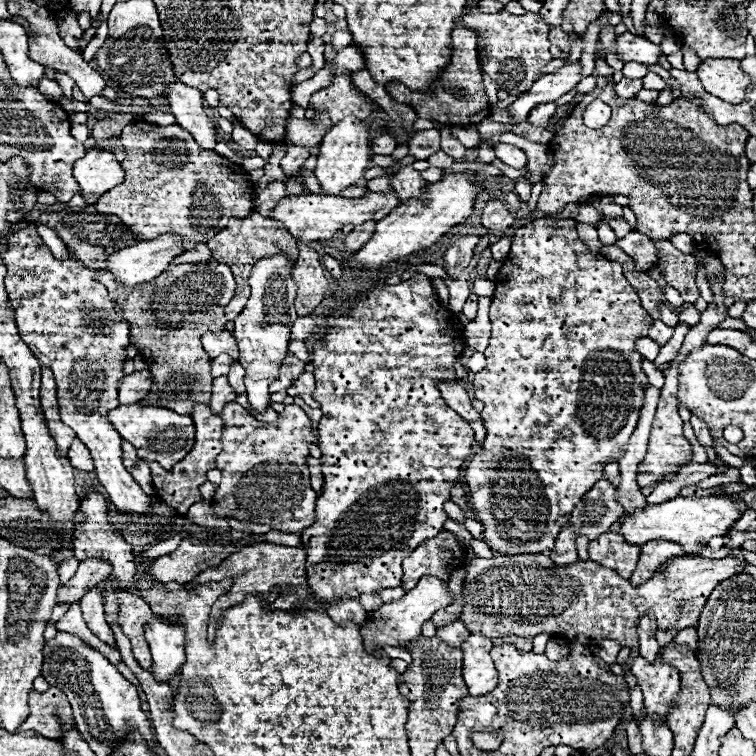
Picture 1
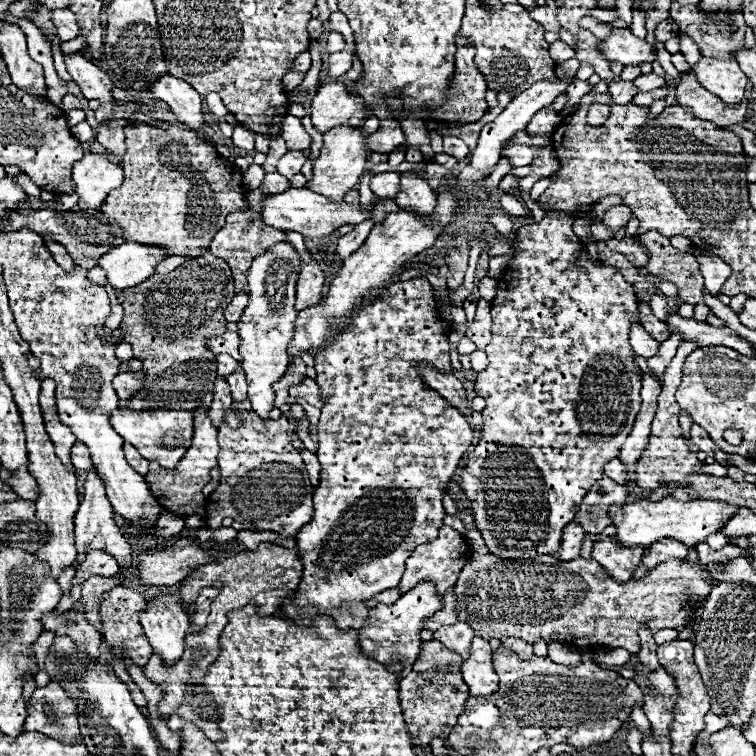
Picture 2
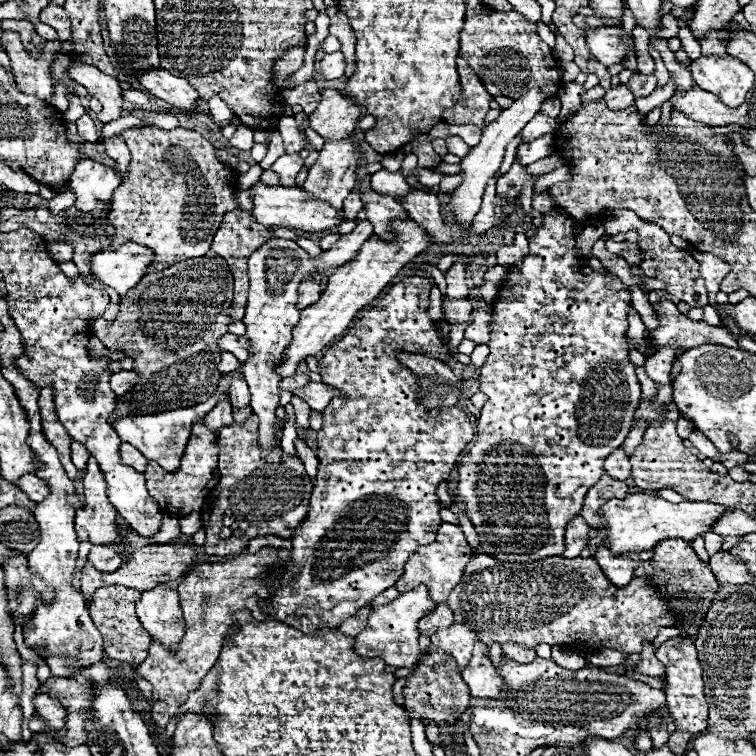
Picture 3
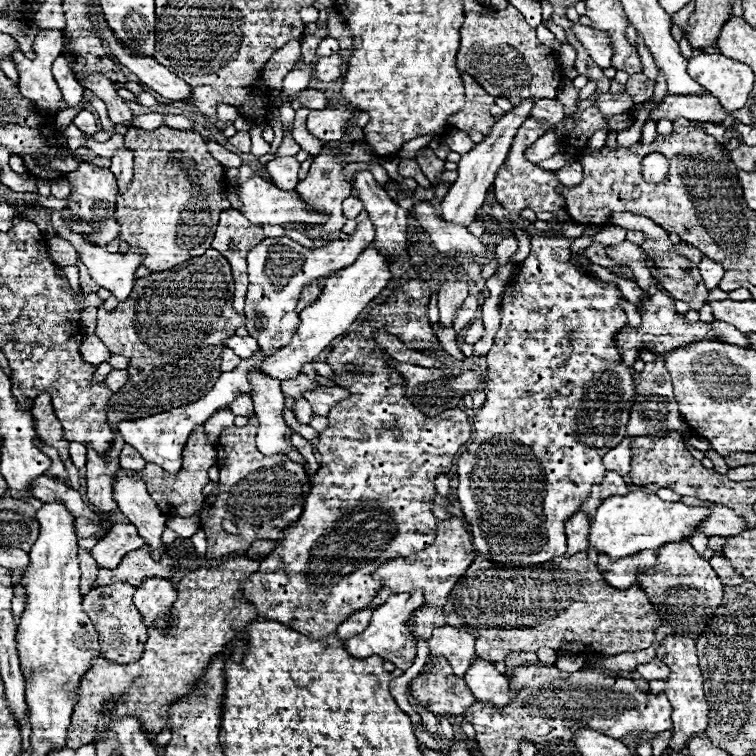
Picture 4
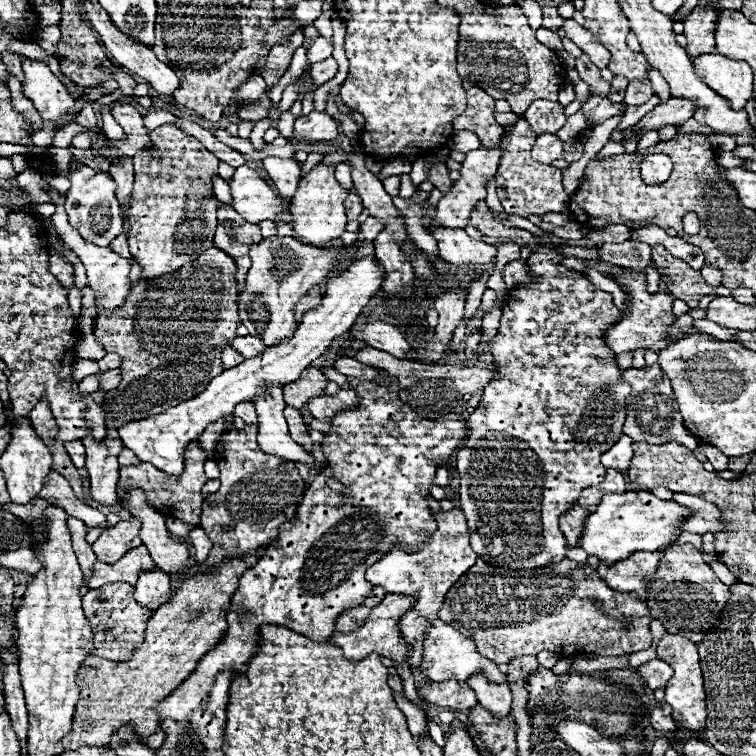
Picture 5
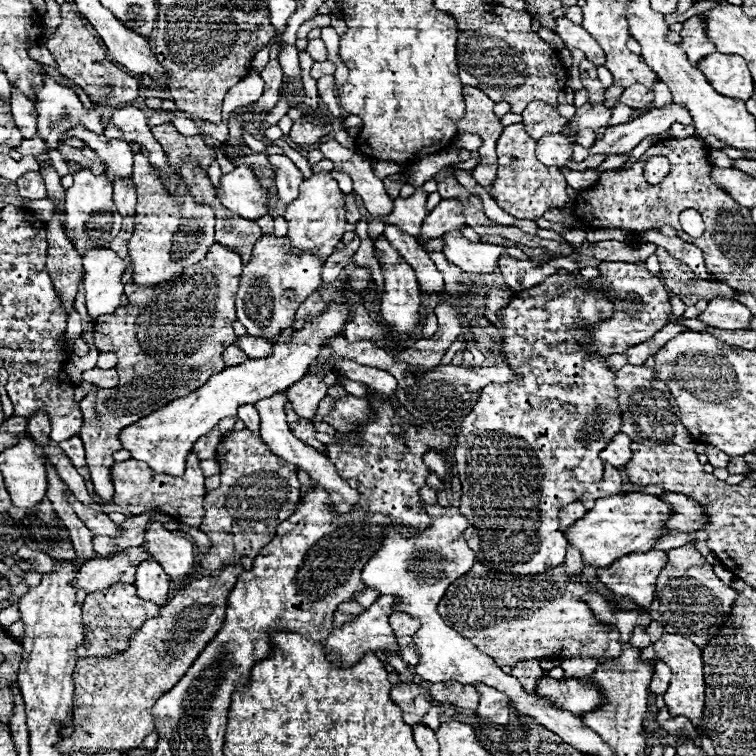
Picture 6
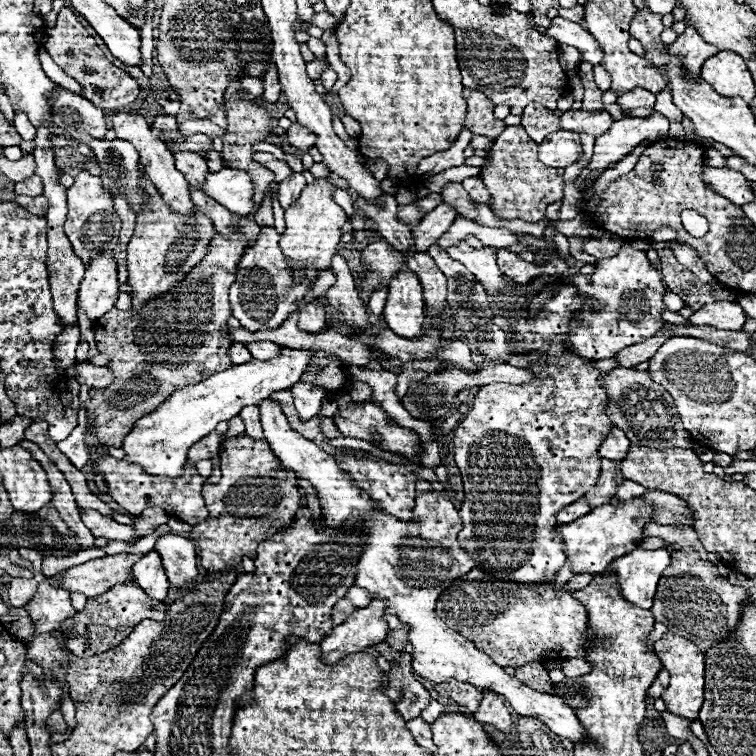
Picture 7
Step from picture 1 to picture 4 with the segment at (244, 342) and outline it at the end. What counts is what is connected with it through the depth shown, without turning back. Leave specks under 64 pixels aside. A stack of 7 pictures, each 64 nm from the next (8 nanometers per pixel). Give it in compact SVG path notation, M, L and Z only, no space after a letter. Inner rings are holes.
M364 220L358 224L356 232L350 234L348 240L334 240L328 246L322 248L306 248L298 242L282 236L282 238L264 238L262 244L252 248L248 252L248 292L246 292L246 328L252 338L258 340L260 352L270 354L288 344L296 332L298 314L296 314L296 302L304 288L304 284L310 284L312 280L324 280L328 274L338 272L340 268L346 268L352 264L364 246L374 242L376 226L372 220ZM260 372L250 374L252 382L252 402L258 418L258 434L256 446L262 454L288 454L290 444L286 440L286 428L282 410L284 410L284 394L280 392L280 380L270 378Z

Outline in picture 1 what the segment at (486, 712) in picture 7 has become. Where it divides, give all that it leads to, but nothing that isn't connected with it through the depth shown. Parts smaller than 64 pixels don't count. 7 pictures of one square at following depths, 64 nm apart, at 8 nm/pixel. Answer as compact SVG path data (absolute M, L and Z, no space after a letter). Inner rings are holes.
M470 634L464 642L464 664L462 676L468 686L470 696L484 696L492 692L498 684L498 672L490 660L492 642L486 636Z

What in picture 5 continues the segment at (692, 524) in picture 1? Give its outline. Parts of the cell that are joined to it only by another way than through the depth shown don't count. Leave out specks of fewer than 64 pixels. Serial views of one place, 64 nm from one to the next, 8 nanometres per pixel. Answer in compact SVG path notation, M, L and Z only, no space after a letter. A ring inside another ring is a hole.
M652 492L606 494L598 502L596 512L586 516L578 546L584 548L588 556L596 556L604 564L614 564L634 552L660 550L668 542L676 540L680 534L678 520L684 516L688 516L684 506L670 500L660 500Z

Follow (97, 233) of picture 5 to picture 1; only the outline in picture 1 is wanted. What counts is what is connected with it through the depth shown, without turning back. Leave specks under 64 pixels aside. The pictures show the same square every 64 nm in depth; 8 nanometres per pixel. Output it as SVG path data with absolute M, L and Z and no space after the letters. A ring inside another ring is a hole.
M92 148L74 164L74 178L84 198L100 198L124 182L124 170L112 152Z

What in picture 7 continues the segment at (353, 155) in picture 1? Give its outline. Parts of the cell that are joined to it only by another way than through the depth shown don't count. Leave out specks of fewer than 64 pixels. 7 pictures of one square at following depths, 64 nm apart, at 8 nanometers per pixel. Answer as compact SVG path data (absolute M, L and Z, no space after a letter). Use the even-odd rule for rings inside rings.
M326 178L314 180L312 184L306 184L296 204L292 204L292 208L286 210L286 230L280 236L280 248L292 264L314 262L318 272L330 266L342 236L340 230L348 220L346 212L332 200L332 192L334 192L334 186L326 182Z

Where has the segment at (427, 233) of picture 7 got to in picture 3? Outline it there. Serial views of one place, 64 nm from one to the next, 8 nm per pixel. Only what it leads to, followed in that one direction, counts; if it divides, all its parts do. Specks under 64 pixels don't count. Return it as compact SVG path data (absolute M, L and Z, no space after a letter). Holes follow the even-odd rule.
M532 88L528 94L520 96L510 108L502 110L500 116L488 124L488 128L484 128L482 132L482 140L478 146L470 148L468 156L462 158L460 162L460 168L462 168L462 182L460 186L450 194L450 202L446 206L448 210L448 216L452 220L456 220L458 224L472 224L474 216L478 214L480 210L480 204L482 204L482 196L484 196L484 188L488 184L490 178L494 178L494 174L498 172L500 164L502 164L502 158L504 158L504 152L506 152L506 144L516 138L520 134L520 130L524 128L524 124L528 124L528 120L532 120L532 116L536 116L536 112L540 110L540 104L546 100L546 96Z

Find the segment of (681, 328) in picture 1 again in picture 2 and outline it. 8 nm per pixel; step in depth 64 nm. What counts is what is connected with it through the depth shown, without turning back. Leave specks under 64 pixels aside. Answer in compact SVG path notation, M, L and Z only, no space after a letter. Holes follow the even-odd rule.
M674 334L674 336L670 336L668 340L660 342L660 348L658 348L656 356L648 358L648 366L650 366L652 374L654 374L660 382L664 380L664 368L672 362L672 358L674 358L674 354L676 354L676 348L678 348L678 344L680 344L680 336L678 336L678 334Z

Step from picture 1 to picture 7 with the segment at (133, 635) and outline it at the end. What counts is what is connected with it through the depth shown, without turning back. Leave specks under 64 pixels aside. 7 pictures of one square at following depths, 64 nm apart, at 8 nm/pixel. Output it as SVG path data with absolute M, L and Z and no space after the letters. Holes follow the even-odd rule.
M116 584L108 592L94 596L94 598L88 598L86 608L82 612L74 614L72 618L68 618L62 624L62 628L64 628L64 634L70 636L68 650L72 654L76 654L78 658L88 658L88 656L116 648L132 632L132 628L140 620L152 618L152 620L160 622L160 620L164 620L164 616L166 616L166 604L164 602L152 600L136 586Z

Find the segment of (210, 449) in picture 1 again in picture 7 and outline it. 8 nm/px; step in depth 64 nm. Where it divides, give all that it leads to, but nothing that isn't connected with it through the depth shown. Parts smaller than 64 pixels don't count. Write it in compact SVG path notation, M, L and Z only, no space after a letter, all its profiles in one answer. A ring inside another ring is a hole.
M110 454L98 456L94 468L104 478L104 482L108 486L108 494L114 498L114 502L118 502L124 510L128 510L134 516L138 516L142 510L146 510L150 506L160 506L170 516L174 516L178 520L184 520L188 524L198 524L198 522L206 520L206 516L208 516L204 498L200 494L204 478L196 472L194 464L186 464L184 476L180 476L176 480L162 480L162 478L156 478L156 476L148 476L146 472L142 472L140 466L128 464L124 460L116 460Z

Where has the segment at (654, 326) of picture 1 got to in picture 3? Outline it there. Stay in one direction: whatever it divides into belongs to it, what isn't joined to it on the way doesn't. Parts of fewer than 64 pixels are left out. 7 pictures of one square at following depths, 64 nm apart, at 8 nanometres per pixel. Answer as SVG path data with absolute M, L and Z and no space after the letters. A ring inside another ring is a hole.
M628 286L628 294L630 294L630 304L638 310L640 318L644 320L644 324L652 330L656 326L656 316L652 314L652 306L648 302L648 294L642 292L640 286Z

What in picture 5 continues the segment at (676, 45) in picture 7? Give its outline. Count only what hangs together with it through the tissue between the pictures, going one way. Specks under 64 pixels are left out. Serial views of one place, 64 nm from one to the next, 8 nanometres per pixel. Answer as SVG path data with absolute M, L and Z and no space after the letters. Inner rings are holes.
M694 8L692 14L684 20L684 36L688 40L686 52L690 58L716 52L714 42L716 12L718 12L716 8Z

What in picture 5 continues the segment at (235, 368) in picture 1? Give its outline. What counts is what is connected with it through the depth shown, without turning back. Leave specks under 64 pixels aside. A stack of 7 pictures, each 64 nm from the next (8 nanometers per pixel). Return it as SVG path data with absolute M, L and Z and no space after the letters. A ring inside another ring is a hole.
M252 402L238 404L236 410L234 410L234 416L242 418L248 426L256 426L258 424L258 416L256 416L256 410L254 410L254 404Z

